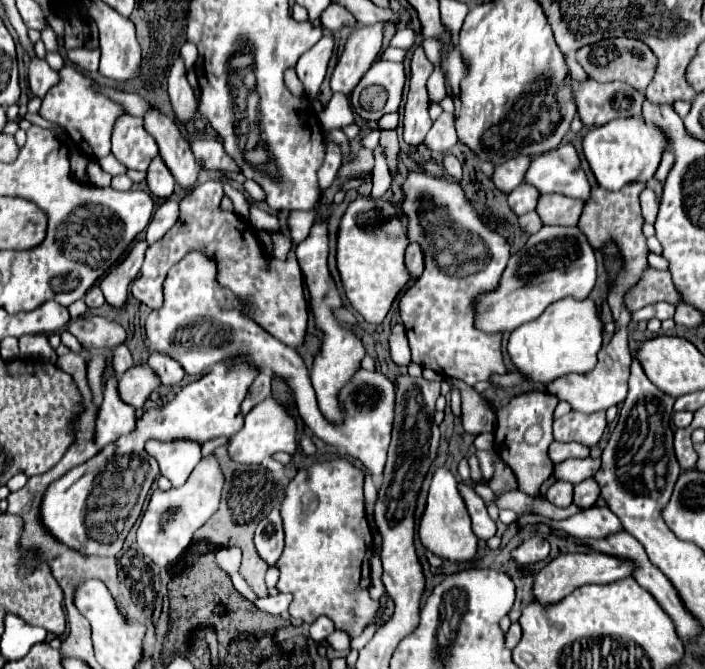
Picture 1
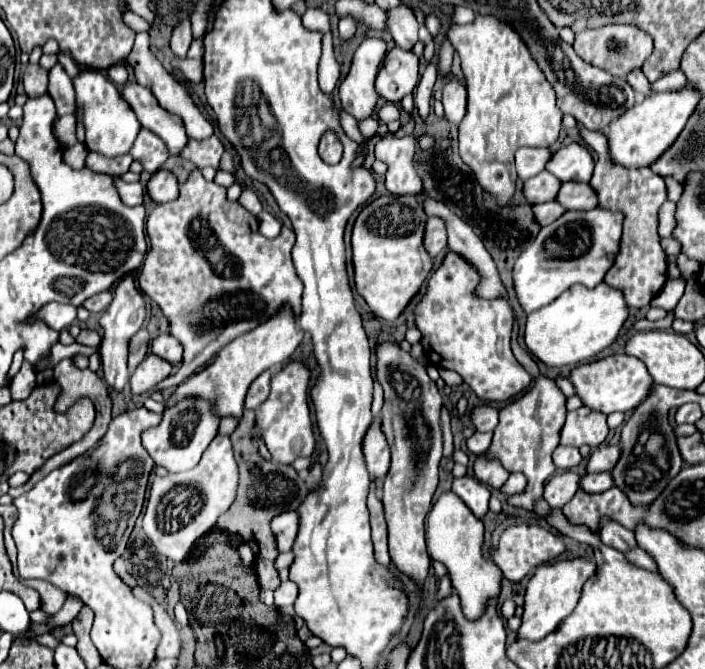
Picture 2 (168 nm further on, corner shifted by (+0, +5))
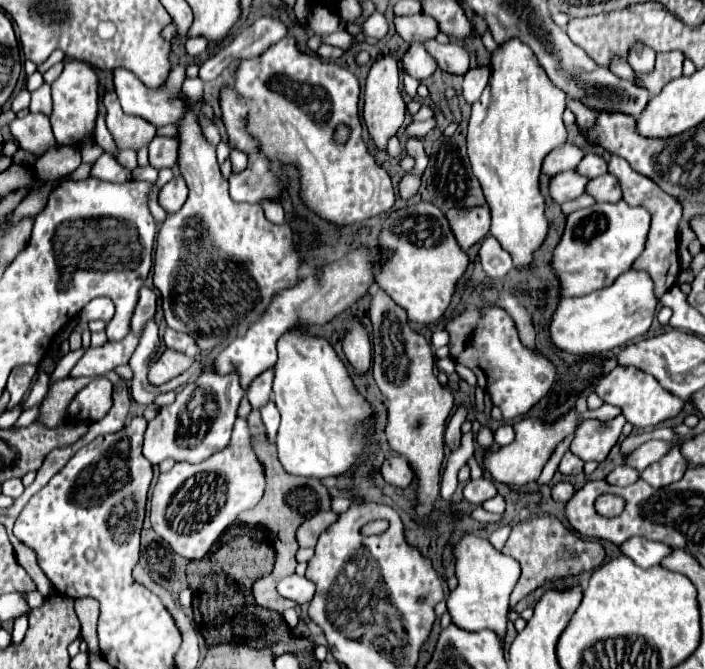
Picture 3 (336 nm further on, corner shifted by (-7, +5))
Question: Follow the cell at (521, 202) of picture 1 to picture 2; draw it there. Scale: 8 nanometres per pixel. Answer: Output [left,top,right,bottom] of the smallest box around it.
[523,172,561,204]

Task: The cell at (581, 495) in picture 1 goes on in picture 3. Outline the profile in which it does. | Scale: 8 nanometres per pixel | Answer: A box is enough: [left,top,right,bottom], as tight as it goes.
[606,466,638,486]

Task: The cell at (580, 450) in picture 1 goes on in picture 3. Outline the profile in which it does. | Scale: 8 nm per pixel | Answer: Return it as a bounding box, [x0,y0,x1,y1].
[558,450,584,474]

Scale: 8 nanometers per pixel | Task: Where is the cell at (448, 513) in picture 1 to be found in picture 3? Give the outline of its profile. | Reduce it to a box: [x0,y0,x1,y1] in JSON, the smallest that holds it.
[446,534,520,636]

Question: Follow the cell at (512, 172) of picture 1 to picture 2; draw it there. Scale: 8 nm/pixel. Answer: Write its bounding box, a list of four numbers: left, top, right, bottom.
[515,148,553,180]

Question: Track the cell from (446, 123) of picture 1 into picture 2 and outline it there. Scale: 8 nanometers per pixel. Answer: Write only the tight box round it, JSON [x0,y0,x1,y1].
[443,80,467,124]

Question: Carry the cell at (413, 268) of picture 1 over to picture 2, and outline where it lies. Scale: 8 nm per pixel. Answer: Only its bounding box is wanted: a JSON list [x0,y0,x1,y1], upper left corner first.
[425,216,447,256]

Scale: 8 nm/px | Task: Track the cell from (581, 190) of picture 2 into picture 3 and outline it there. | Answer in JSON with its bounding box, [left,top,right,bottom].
[584,174,622,202]

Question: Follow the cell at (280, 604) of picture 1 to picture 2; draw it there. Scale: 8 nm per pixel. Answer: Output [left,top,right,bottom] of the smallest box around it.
[275,580,297,608]

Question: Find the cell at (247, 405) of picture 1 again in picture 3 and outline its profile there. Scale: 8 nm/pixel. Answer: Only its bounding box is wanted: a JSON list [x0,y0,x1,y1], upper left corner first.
[246,368,274,408]

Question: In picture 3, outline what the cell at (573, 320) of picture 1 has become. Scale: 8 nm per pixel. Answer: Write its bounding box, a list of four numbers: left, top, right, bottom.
[548,270,656,354]

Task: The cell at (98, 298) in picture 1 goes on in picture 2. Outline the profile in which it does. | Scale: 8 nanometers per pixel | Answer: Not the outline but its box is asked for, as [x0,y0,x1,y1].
[83,292,113,312]

